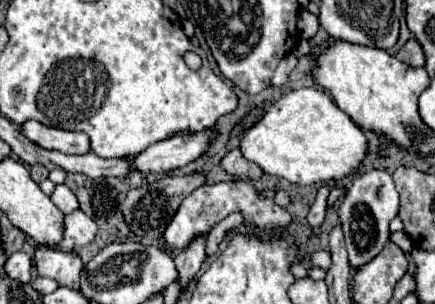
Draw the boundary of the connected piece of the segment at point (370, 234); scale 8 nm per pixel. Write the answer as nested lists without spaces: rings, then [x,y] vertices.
[[[371,170],[371,172],[357,174],[353,178],[351,188],[337,210],[341,220],[341,230],[345,234],[349,264],[353,268],[367,264],[367,260],[375,258],[383,250],[385,242],[389,240],[389,222],[397,216],[397,212],[399,212],[399,194],[395,190],[389,172]]]

